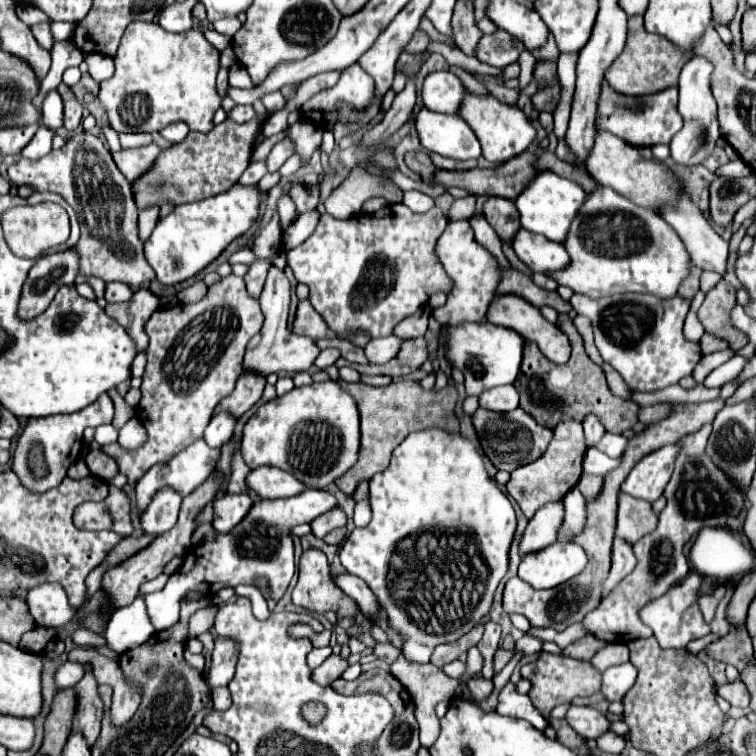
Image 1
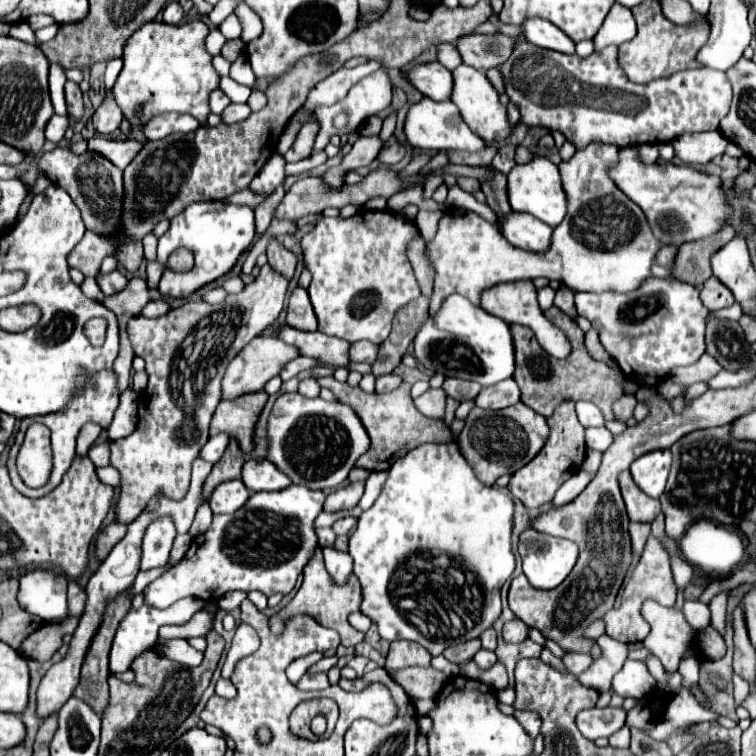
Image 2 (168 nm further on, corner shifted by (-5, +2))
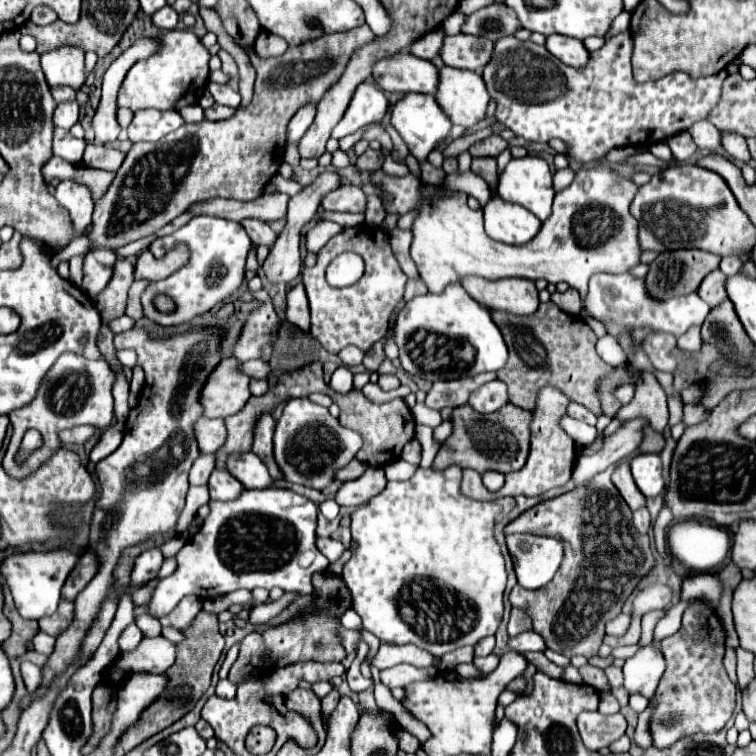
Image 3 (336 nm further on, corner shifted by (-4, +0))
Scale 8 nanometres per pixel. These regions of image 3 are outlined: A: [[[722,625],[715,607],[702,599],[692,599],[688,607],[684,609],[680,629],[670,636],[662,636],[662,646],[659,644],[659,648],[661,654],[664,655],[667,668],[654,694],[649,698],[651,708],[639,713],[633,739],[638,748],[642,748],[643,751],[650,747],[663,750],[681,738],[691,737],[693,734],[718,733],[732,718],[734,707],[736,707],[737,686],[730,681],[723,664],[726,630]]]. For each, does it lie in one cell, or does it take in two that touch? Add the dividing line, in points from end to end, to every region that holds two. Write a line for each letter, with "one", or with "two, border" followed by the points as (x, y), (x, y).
A: two, border (651, 708), (647, 726), (652, 746)

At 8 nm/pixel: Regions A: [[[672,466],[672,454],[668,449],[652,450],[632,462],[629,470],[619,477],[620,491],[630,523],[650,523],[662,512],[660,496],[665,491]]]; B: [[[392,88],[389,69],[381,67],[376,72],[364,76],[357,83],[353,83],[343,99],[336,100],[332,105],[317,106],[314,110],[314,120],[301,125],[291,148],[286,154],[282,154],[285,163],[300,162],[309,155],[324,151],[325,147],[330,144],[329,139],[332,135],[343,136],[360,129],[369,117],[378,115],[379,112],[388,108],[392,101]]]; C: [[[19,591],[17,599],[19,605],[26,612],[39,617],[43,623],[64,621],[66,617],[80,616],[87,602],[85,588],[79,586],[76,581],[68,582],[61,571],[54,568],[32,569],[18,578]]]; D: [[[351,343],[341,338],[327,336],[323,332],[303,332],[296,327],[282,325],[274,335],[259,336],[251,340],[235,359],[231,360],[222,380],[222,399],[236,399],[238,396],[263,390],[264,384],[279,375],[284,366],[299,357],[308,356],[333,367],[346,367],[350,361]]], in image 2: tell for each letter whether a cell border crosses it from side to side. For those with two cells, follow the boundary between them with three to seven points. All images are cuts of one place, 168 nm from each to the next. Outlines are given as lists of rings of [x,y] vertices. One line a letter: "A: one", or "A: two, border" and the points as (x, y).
A: two, border (629, 470), (634, 483), (649, 496), (658, 499)
B: two, border (314, 119), (319, 128), (311, 148), (312, 154)
C: two, border (69, 582), (67, 584), (68, 616)
D: two, border (275, 334), (292, 343), (302, 354)

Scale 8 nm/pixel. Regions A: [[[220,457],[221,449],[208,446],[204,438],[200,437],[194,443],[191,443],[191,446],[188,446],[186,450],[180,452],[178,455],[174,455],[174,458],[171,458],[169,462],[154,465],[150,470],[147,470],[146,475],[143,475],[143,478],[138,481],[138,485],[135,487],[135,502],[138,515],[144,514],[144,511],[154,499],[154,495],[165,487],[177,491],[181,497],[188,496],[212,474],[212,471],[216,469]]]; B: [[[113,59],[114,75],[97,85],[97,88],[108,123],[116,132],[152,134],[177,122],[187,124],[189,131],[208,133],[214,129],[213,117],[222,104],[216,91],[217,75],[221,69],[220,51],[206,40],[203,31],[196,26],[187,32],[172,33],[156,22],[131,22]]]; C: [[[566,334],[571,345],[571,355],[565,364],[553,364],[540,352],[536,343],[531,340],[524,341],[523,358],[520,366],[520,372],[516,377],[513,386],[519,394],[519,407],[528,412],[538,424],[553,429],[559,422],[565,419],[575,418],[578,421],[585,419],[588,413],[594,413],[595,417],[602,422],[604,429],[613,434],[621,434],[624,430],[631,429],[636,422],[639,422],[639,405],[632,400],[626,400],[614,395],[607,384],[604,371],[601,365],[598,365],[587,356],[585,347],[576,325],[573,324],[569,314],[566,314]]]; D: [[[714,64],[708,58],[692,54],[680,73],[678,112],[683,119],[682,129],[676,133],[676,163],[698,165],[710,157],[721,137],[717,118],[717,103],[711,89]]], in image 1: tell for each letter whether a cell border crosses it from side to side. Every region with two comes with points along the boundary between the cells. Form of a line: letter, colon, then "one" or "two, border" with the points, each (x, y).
A: one
B: one
C: one
D: one

